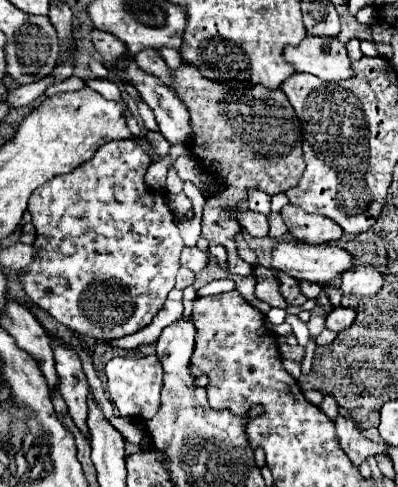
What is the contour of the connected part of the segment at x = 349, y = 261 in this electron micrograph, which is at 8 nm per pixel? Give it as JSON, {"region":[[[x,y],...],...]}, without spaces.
{"region":[[[279,242],[273,248],[271,268],[277,268],[297,280],[331,282],[345,270],[355,268],[355,258],[347,250],[331,244],[295,244]]]}

